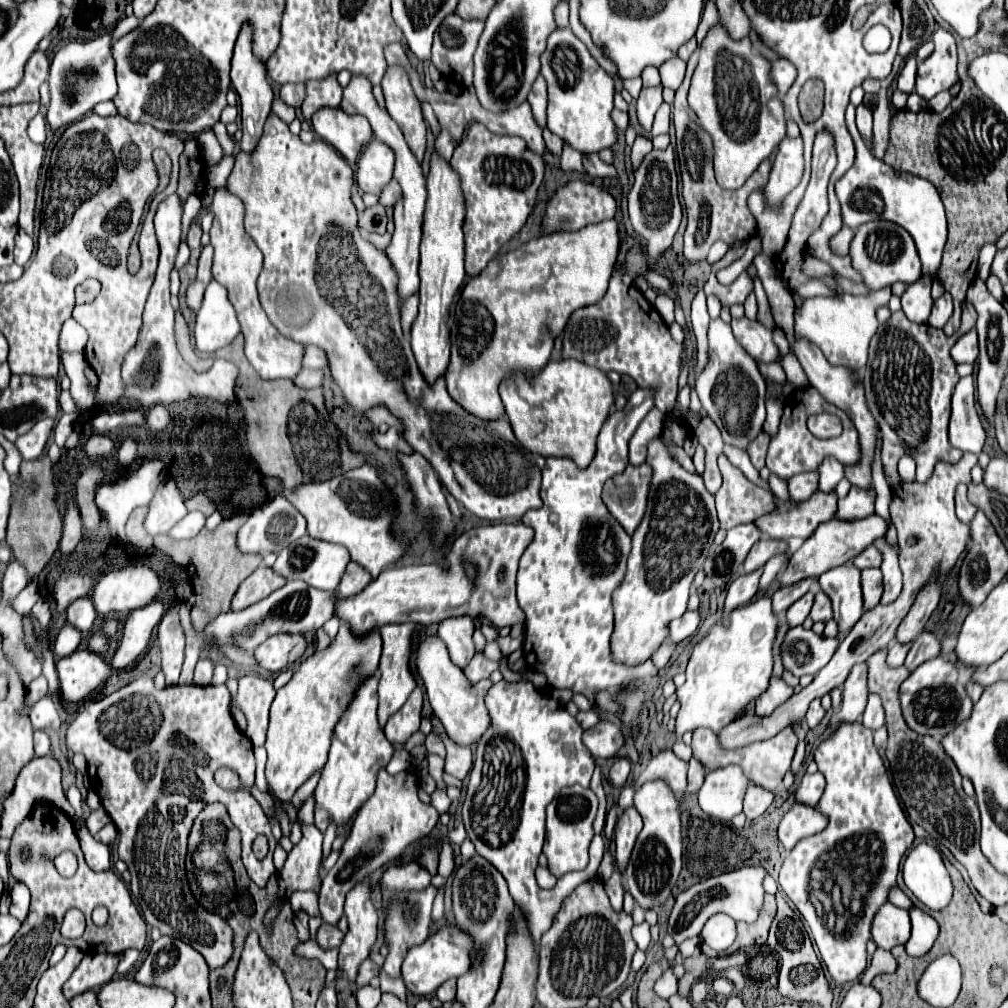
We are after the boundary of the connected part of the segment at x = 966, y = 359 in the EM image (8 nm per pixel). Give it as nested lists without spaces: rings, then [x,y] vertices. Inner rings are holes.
[[[968,331],[962,335],[956,345],[950,349],[950,355],[956,363],[974,363],[978,359],[978,335],[976,331]]]

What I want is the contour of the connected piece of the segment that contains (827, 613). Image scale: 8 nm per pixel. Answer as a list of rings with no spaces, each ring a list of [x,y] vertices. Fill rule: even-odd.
[[[824,591],[816,593],[810,617],[812,617],[812,621],[824,621],[824,623],[832,619],[832,605],[830,605],[830,599]]]

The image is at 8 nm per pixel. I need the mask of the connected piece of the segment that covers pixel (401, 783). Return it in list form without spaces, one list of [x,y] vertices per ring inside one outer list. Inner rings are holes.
[[[386,771],[378,773],[376,791],[368,797],[368,801],[358,809],[352,831],[342,847],[340,859],[326,873],[320,885],[320,913],[324,921],[338,921],[342,917],[344,897],[366,875],[372,875],[376,869],[398,861],[406,847],[418,843],[428,837],[434,825],[438,823],[438,811],[432,805],[426,805],[418,799],[418,777],[410,771],[402,771],[396,777]]]

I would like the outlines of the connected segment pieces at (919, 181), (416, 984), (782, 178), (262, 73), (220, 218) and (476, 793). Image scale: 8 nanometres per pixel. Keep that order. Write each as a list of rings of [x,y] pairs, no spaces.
[[[848,121],[848,131],[856,145],[856,161],[844,173],[844,177],[836,183],[836,195],[842,207],[844,225],[854,229],[866,221],[876,221],[878,219],[878,197],[882,197],[882,203],[884,203],[882,217],[886,221],[892,221],[904,227],[912,235],[918,255],[920,255],[922,277],[932,279],[940,266],[942,247],[946,243],[946,215],[944,215],[940,193],[930,181],[910,175],[910,173],[898,173],[890,169],[884,161],[876,159],[866,147],[864,139],[860,137],[854,121]]]
[[[444,927],[436,935],[430,935],[426,943],[412,947],[402,963],[402,981],[414,995],[432,995],[446,979],[460,977],[468,971],[474,959],[474,945],[468,935],[462,935],[456,927]]]
[[[786,137],[780,143],[778,153],[774,157],[770,181],[764,187],[764,201],[768,201],[768,205],[776,205],[778,209],[780,207],[778,203],[782,203],[782,199],[798,185],[800,177],[802,177],[802,139]]]
[[[248,25],[242,27],[240,37],[236,41],[236,47],[234,47],[232,73],[230,73],[232,85],[234,85],[236,93],[240,95],[240,103],[242,103],[242,131],[244,131],[244,137],[242,137],[240,145],[242,145],[242,151],[246,151],[246,153],[252,153],[254,147],[258,145],[258,139],[262,135],[264,121],[270,115],[270,105],[272,105],[272,97],[274,97],[272,89],[270,89],[268,81],[266,81],[266,65],[252,55],[250,37],[252,37],[252,29]]]
[[[220,187],[213,196],[212,211],[214,211],[214,223],[210,229],[210,243],[214,247],[212,277],[228,289],[228,299],[234,305],[242,327],[246,357],[262,379],[294,379],[302,369],[304,347],[300,343],[294,343],[292,339],[282,337],[262,311],[256,293],[256,279],[262,269],[262,253],[242,227],[244,203],[242,199],[226,191],[225,187]]]
[[[502,679],[500,683],[494,683],[486,693],[486,709],[490,715],[490,727],[474,745],[474,763],[470,769],[466,795],[462,801],[462,821],[470,841],[476,845],[478,855],[494,863],[494,867],[508,881],[510,895],[516,907],[520,909],[522,917],[526,919],[534,947],[538,947],[540,937],[550,929],[562,901],[568,897],[572,889],[576,889],[582,881],[597,873],[606,849],[606,843],[602,837],[598,835],[593,837],[589,847],[589,856],[592,857],[588,867],[584,871],[570,872],[558,878],[554,889],[540,889],[534,879],[534,869],[542,853],[544,831],[546,831],[546,813],[544,813],[546,803],[550,803],[550,799],[554,799],[554,795],[562,787],[568,787],[574,783],[588,787],[594,771],[594,759],[582,745],[582,727],[576,723],[576,719],[566,711],[562,703],[552,699],[546,691],[538,691],[532,683],[524,683],[524,681],[510,683],[506,679]]]

